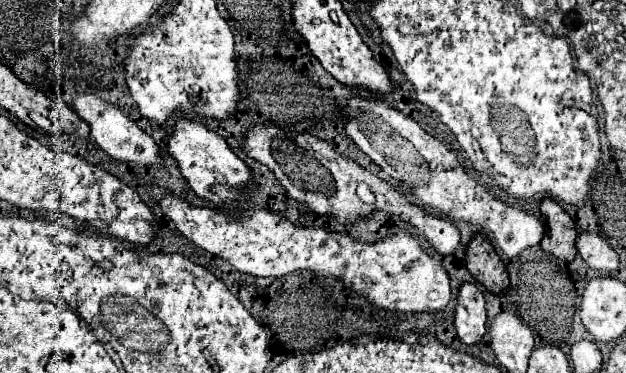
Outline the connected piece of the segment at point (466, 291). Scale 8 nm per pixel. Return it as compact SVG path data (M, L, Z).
M464 283L458 293L458 305L454 317L460 341L466 345L482 343L486 335L486 323L488 317L486 317L486 301L482 291L472 283Z

